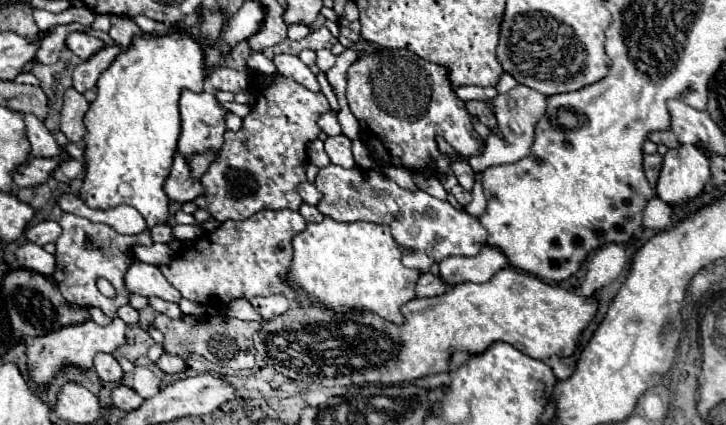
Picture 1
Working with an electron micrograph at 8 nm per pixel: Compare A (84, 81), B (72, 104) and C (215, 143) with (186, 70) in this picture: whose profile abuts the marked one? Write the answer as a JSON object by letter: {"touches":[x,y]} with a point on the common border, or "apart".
{"A":{"touches":[106,68]},"B":{"touches":[84,124]},"C":{"touches":[181,116]}}

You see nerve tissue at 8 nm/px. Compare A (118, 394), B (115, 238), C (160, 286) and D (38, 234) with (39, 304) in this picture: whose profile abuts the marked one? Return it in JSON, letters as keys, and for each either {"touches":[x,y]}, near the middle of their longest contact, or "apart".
{"A":"apart","B":{"touches":[64,296]},"C":"apart","D":"apart"}

